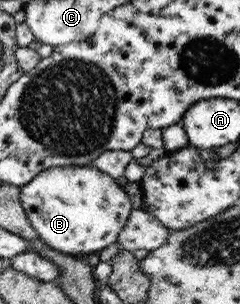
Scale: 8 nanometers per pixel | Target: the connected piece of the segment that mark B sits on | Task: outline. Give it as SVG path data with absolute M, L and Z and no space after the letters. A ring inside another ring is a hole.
M92 166L51 167L38 172L28 183L20 187L18 201L36 235L49 248L73 256L98 254L109 244L114 244L132 211L131 200L117 183L117 179Z

